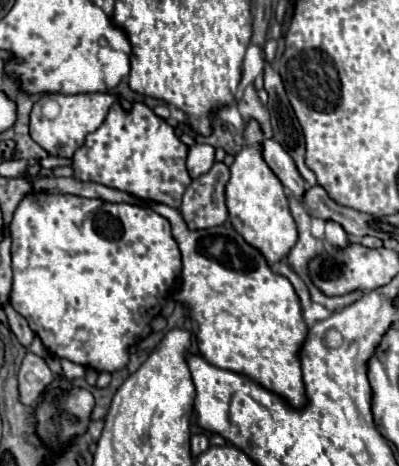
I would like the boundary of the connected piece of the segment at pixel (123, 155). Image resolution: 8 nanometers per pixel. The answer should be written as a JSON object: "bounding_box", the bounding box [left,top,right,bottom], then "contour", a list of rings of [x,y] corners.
{"bounding_box":[71,102,191,208],"contour":[[[115,102],[101,128],[91,132],[83,146],[73,154],[71,168],[73,178],[79,182],[97,182],[133,194],[141,200],[179,208],[181,198],[191,184],[191,176],[185,166],[187,154],[189,146],[185,146],[175,130],[147,104],[133,102],[131,110],[123,110],[123,106]]]}

